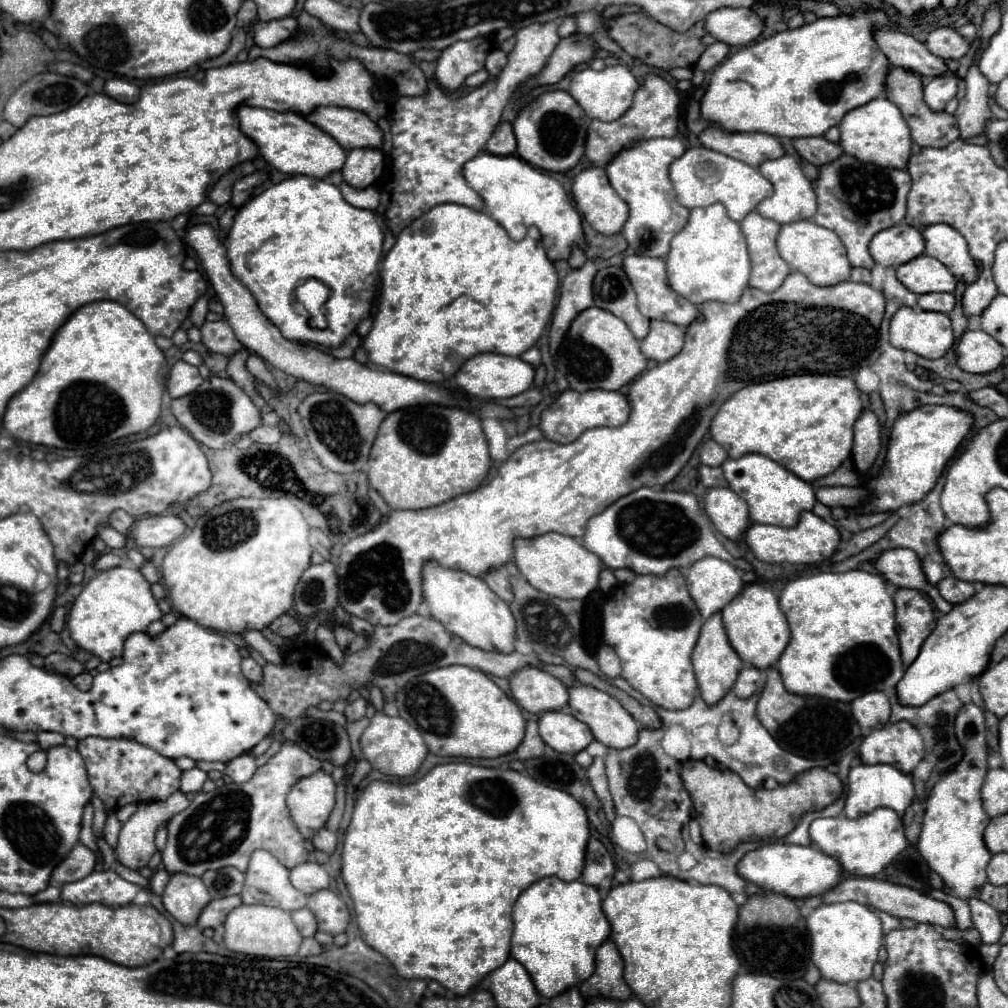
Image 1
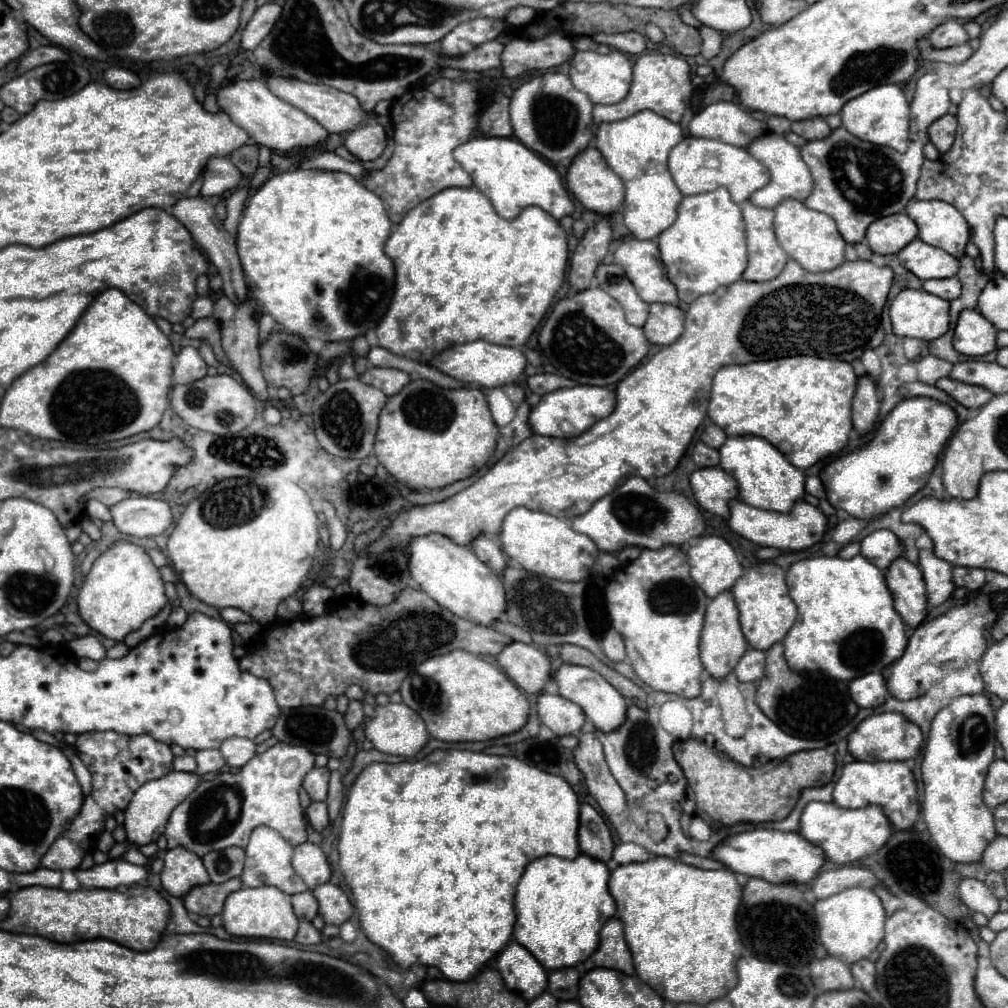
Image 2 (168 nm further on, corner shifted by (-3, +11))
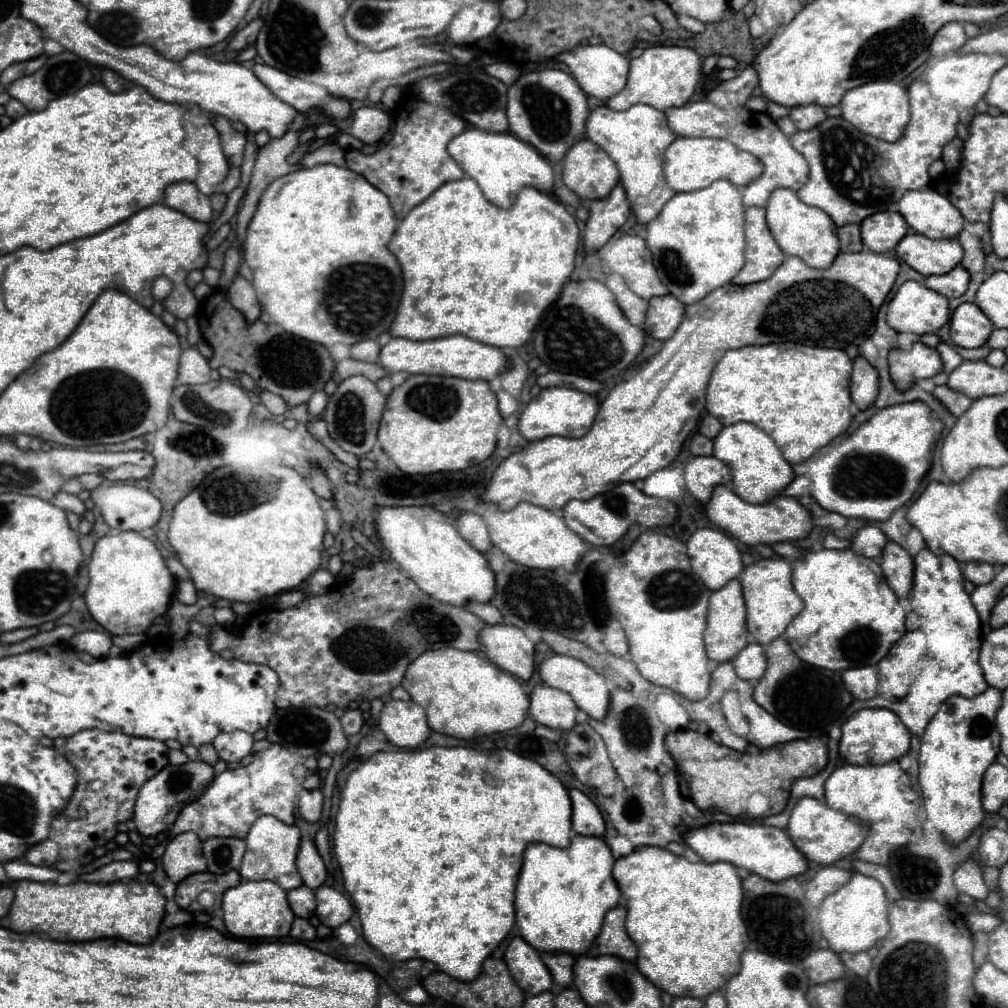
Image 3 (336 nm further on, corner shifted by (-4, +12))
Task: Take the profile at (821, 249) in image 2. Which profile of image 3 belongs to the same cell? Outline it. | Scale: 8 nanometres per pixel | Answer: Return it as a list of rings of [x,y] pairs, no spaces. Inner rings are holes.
[[[775,189],[769,197],[765,211],[767,211],[765,215],[767,225],[785,255],[801,257],[809,267],[815,269],[823,269],[833,263],[835,255],[839,253],[839,239],[837,239],[837,227],[825,211],[821,211],[819,207],[805,205],[791,189]]]

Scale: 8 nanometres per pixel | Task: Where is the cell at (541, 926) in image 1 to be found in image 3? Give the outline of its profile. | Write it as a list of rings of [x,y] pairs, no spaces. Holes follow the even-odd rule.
[[[575,835],[565,849],[547,843],[529,843],[515,891],[521,937],[537,951],[567,951],[575,957],[585,955],[601,931],[605,913],[617,907],[621,897],[611,875],[613,863],[615,859],[609,845],[603,837],[595,835]]]

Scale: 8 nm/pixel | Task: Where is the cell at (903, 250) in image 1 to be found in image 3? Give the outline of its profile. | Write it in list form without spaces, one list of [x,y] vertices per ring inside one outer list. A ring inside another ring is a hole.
[[[879,211],[863,219],[861,223],[863,245],[873,253],[887,253],[895,249],[895,243],[907,235],[907,223],[897,211]]]

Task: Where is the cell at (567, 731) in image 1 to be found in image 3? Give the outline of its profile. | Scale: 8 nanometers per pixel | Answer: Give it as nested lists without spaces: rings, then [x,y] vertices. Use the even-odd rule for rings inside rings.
[[[537,685],[531,693],[529,715],[535,723],[541,723],[545,727],[571,731],[575,725],[577,705],[565,691],[553,689],[549,685]]]

